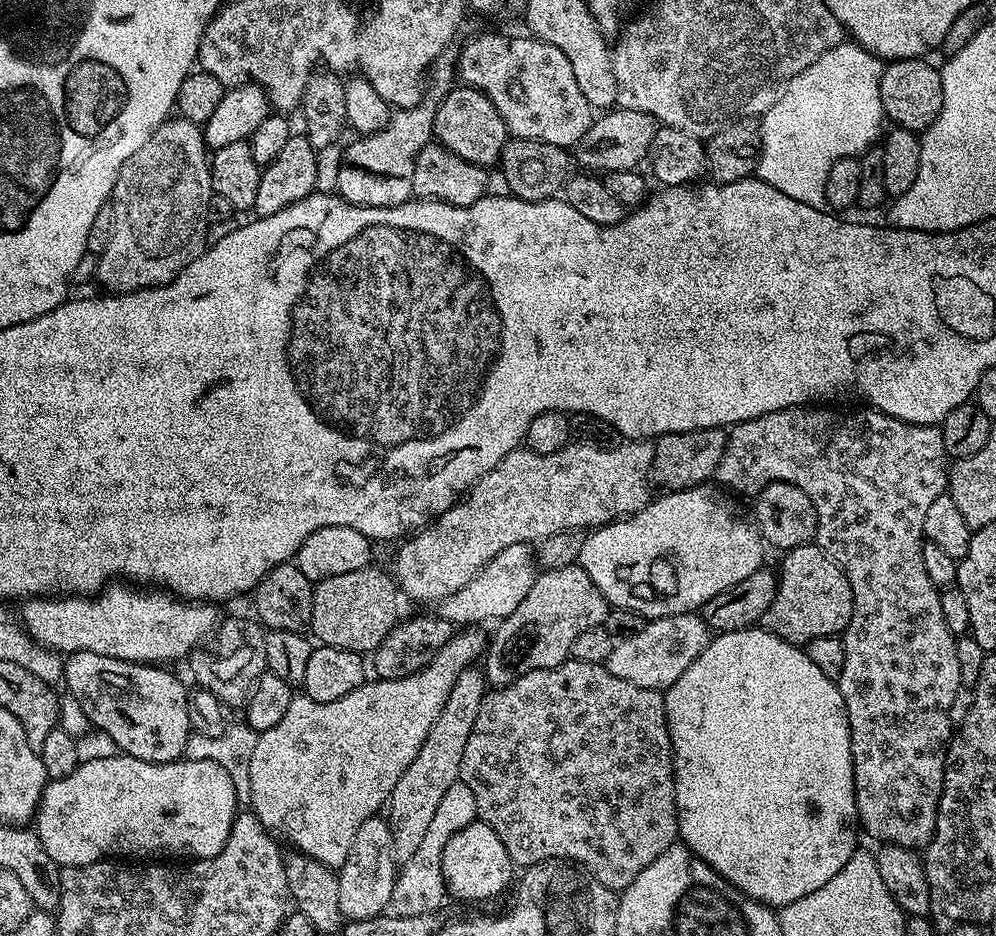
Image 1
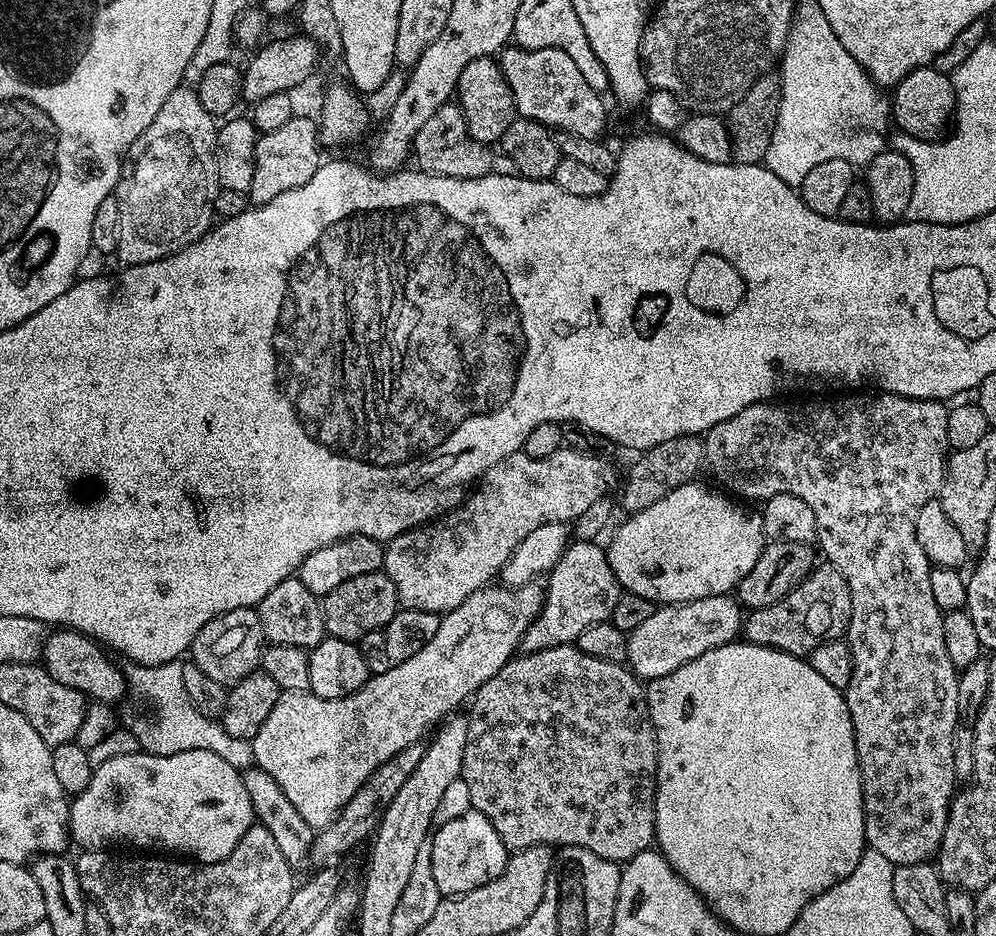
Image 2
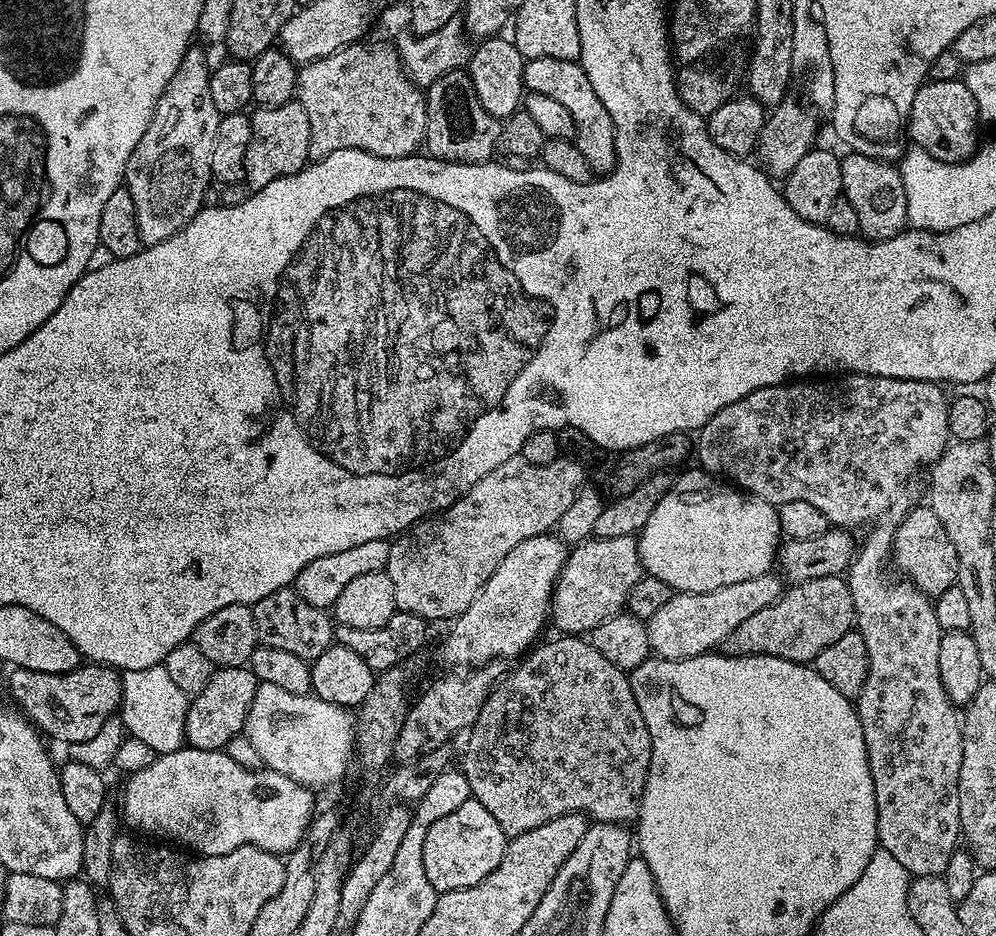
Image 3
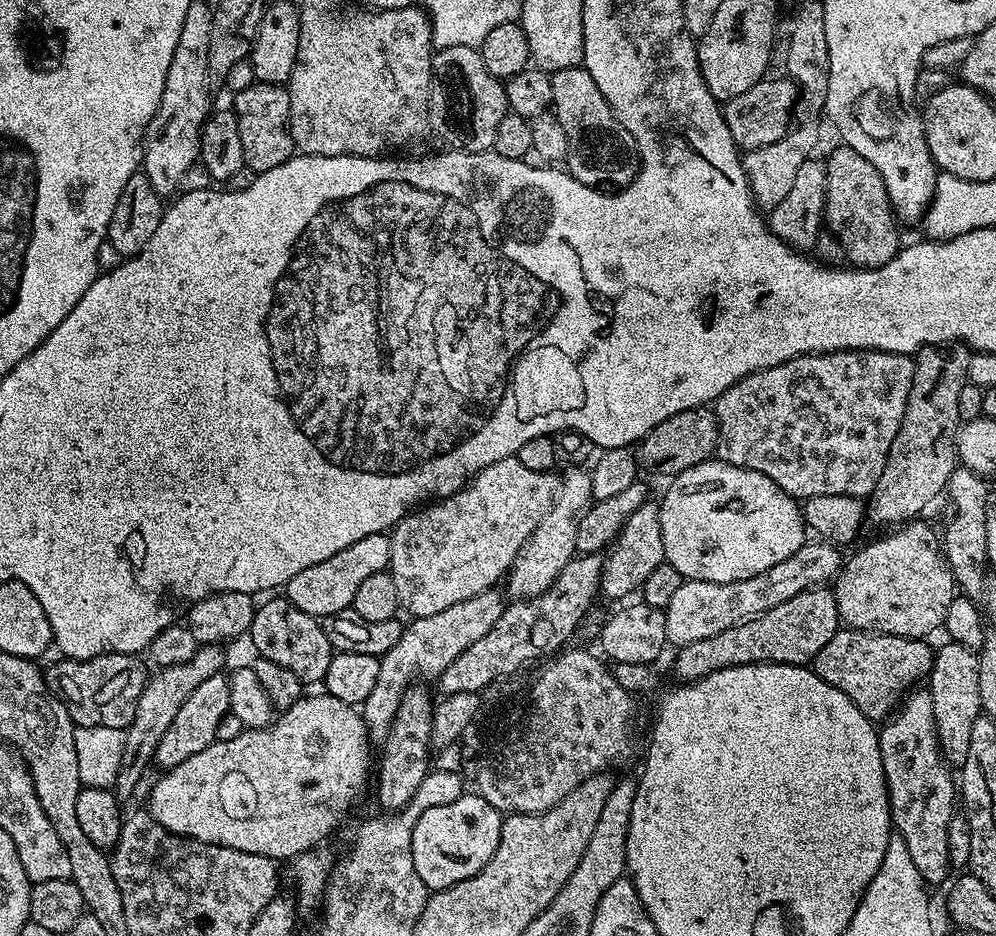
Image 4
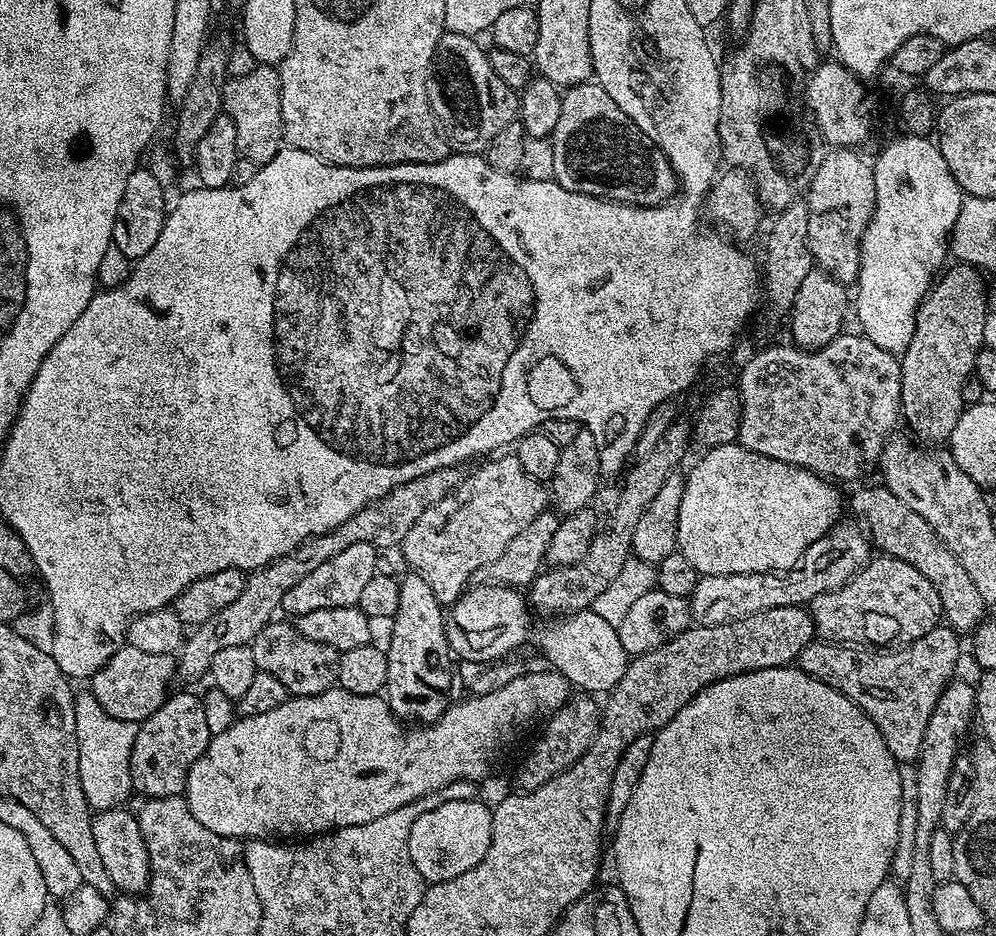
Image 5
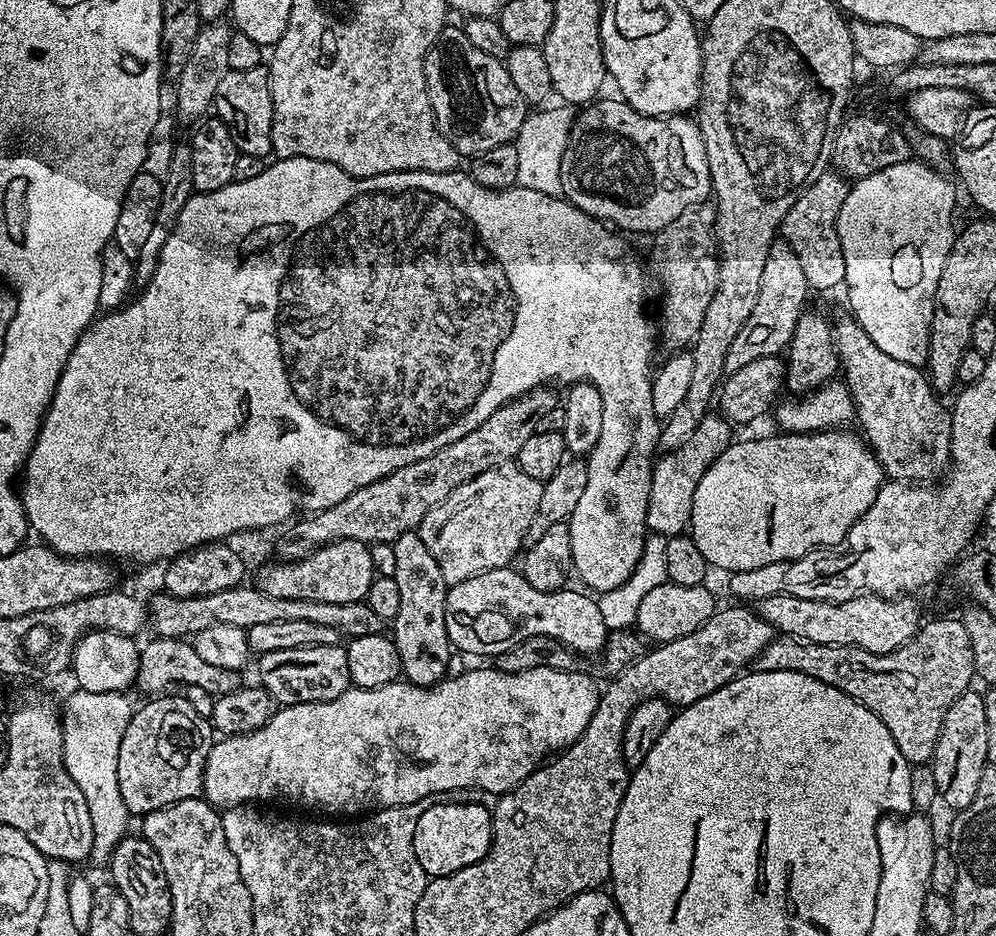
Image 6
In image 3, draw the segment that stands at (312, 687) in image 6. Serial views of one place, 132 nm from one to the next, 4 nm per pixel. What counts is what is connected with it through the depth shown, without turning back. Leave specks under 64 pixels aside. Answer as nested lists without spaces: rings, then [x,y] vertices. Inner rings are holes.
[[[295,587],[274,590],[274,594],[266,594],[266,598],[251,605],[251,609],[257,641],[266,646],[298,654],[298,658],[311,662],[317,660],[334,642],[333,617],[323,608],[310,606],[306,598],[298,595]]]

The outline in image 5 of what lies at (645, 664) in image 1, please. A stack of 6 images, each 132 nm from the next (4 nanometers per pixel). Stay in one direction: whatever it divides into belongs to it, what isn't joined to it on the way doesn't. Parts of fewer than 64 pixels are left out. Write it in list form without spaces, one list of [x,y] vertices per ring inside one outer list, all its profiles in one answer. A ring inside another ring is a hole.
[[[837,523],[818,542],[811,544],[796,565],[785,572],[755,572],[754,574],[718,574],[701,576],[690,597],[693,621],[699,626],[718,626],[738,622],[750,614],[774,610],[787,604],[807,605],[818,594],[841,588],[870,559],[870,541],[859,527]]]

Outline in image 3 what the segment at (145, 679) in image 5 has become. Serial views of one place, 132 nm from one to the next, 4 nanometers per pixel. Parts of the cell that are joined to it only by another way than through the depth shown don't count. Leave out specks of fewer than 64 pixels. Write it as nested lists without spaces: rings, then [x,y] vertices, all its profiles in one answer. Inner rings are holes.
[[[95,662],[70,670],[66,674],[42,674],[38,670],[12,668],[8,676],[8,692],[16,699],[15,707],[45,737],[53,736],[65,746],[94,738],[107,720],[119,713],[122,686],[121,673]]]

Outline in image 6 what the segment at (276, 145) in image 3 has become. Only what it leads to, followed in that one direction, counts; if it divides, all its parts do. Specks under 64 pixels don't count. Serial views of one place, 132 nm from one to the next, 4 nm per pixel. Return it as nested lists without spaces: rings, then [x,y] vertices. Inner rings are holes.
[[[267,67],[254,70],[230,70],[222,82],[218,82],[214,101],[215,115],[230,130],[239,154],[254,154],[261,158],[273,155],[272,119],[274,106],[270,94],[270,78]]]

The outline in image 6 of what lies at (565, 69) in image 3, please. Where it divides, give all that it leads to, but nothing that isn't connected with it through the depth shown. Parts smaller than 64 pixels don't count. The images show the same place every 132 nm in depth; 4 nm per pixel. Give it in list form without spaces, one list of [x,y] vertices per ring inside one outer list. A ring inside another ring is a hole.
[[[597,98],[575,113],[568,145],[562,154],[560,191],[563,199],[570,201],[578,210],[609,226],[615,226],[625,233],[655,234],[670,226],[678,214],[705,203],[712,196],[710,166],[700,125],[684,114],[643,116],[624,103],[623,99],[615,99]]]

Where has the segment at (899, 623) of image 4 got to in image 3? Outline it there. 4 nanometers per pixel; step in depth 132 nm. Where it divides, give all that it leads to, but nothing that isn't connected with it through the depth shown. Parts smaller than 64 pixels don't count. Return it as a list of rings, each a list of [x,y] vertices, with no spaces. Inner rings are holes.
[[[917,506],[911,508],[904,521],[896,526],[896,537],[892,543],[894,553],[894,568],[901,577],[907,578],[918,591],[923,592],[929,598],[935,598],[942,594],[942,590],[950,590],[950,586],[956,583],[958,574],[958,554],[954,554],[954,542],[950,542],[950,534],[942,527],[938,514],[930,506]]]

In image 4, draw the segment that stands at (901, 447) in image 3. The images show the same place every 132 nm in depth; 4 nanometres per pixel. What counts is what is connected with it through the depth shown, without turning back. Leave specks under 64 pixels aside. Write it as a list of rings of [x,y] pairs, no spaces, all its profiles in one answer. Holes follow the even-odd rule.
[[[863,350],[795,356],[778,366],[758,370],[738,382],[734,382],[734,386],[726,389],[714,402],[714,411],[718,422],[718,446],[715,459],[726,462],[730,466],[758,470],[758,474],[770,477],[783,492],[790,494],[793,498],[807,498],[822,494],[842,494],[843,496],[867,498],[871,496],[878,478],[882,478],[882,466],[886,466],[890,446],[902,426],[913,374],[914,360],[912,356],[899,356],[897,352],[866,352]],[[912,690],[905,695],[896,711],[879,725],[880,753],[882,770],[888,783],[888,801],[892,811],[892,827],[895,835],[901,836],[910,850],[918,874],[922,874],[925,885],[940,884],[949,879],[952,868],[950,862],[950,822],[958,808],[958,788],[954,776],[940,753],[940,743],[934,722],[934,702],[927,690]]]

